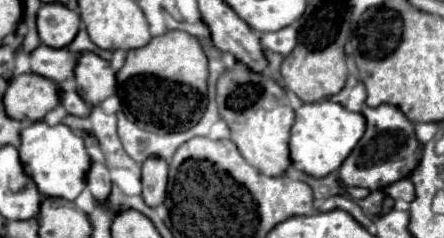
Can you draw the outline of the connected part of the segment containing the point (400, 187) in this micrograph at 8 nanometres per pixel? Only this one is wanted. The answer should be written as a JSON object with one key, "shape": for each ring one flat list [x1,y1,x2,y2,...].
{"shape":[[405,177,405,179,401,179,401,181,397,181,397,183,389,185,389,187,385,187,385,193,389,197,393,197,393,199,399,199,401,197,403,201,411,203,415,199,415,185,411,183,409,177]]}

